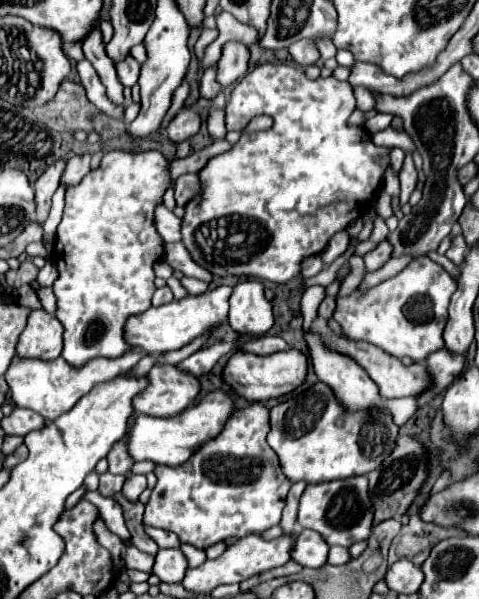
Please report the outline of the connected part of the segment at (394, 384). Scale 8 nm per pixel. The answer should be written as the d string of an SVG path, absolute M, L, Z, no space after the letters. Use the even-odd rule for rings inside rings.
M325 296L325 300L321 302L319 306L319 312L317 312L317 318L311 326L311 332L317 334L323 344L329 348L329 350L335 350L335 352L343 352L347 354L349 358L353 358L359 366L365 368L365 372L369 374L369 378L379 386L379 392L383 398L401 398L401 396L415 396L415 394L421 394L427 386L429 386L429 378L427 378L427 370L423 370L425 366L423 364L411 364L411 366L403 366L403 362L375 346L371 346L369 342L359 342L359 340L351 340L347 336L341 336L337 332L331 330L329 326L329 320L333 318L333 312L335 312L335 298L333 296Z

